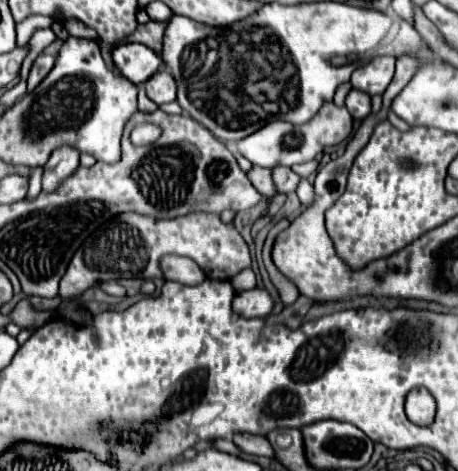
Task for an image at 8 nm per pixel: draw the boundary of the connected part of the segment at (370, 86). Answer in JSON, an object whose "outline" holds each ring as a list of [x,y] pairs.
{"outline":[[[376,57],[368,65],[358,67],[352,75],[352,87],[368,93],[368,95],[382,95],[392,81],[394,75],[394,61],[390,57]]]}

